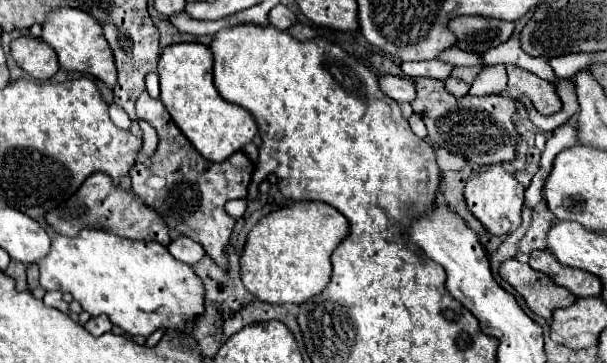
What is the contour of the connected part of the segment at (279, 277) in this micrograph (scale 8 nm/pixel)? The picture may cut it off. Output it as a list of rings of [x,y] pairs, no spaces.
[[[291,202],[263,216],[247,234],[241,252],[241,280],[257,298],[271,304],[299,304],[319,294],[331,278],[331,254],[345,238],[349,222],[323,202]]]

